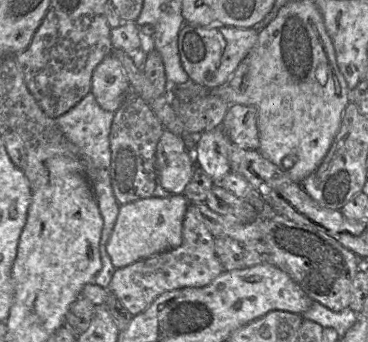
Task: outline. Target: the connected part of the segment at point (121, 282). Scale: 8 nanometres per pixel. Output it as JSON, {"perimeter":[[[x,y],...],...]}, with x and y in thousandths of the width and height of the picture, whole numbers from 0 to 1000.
{"perimeter":[[[514,594],[495,655],[495,713],[462,734],[315,787],[296,854],[359,924],[370,924],[391,912],[443,857],[503,839],[563,836],[606,792],[609,784],[584,740],[582,693],[546,646],[530,596]]]}

